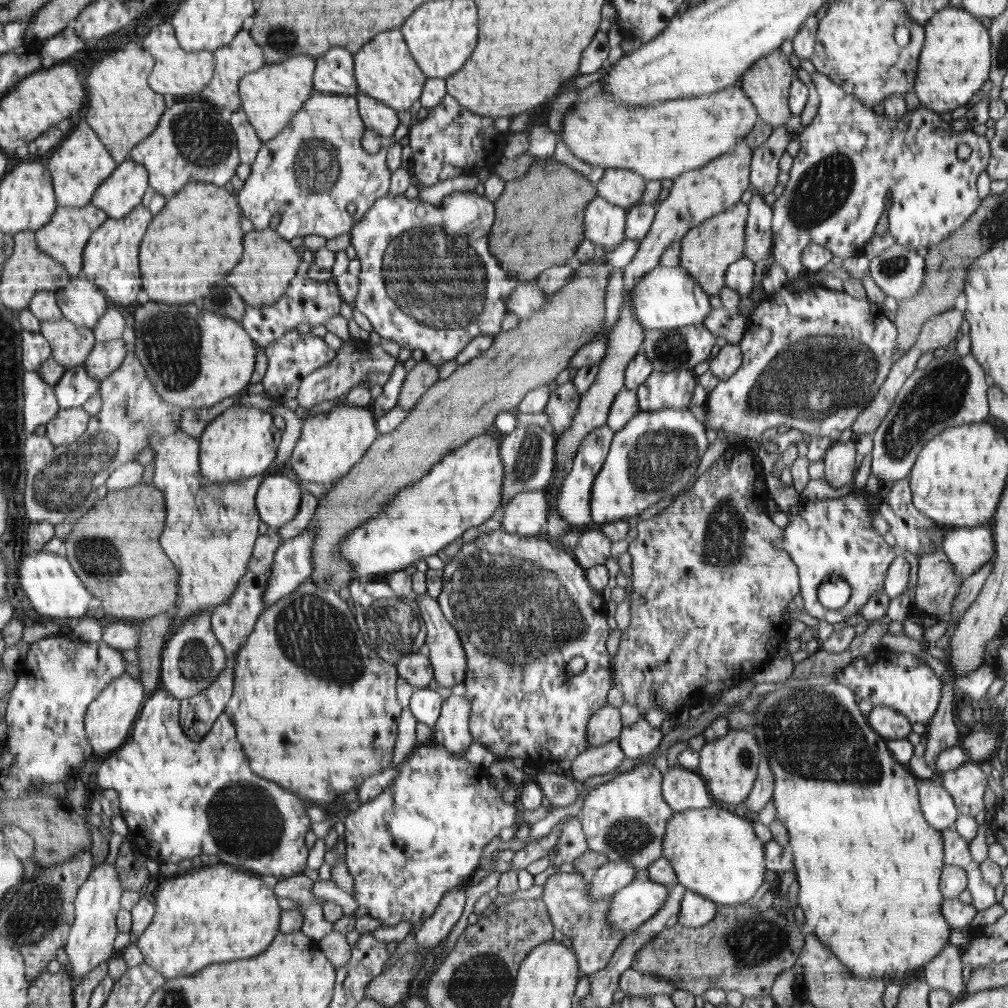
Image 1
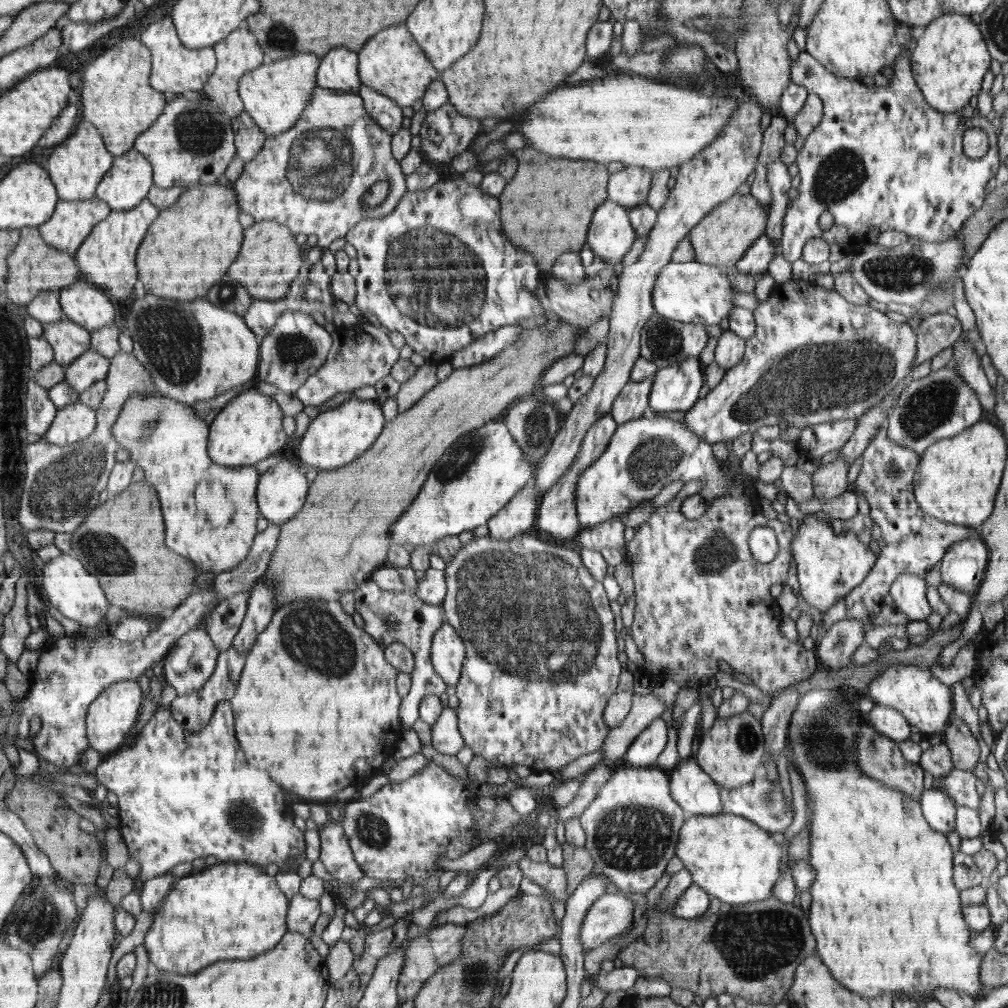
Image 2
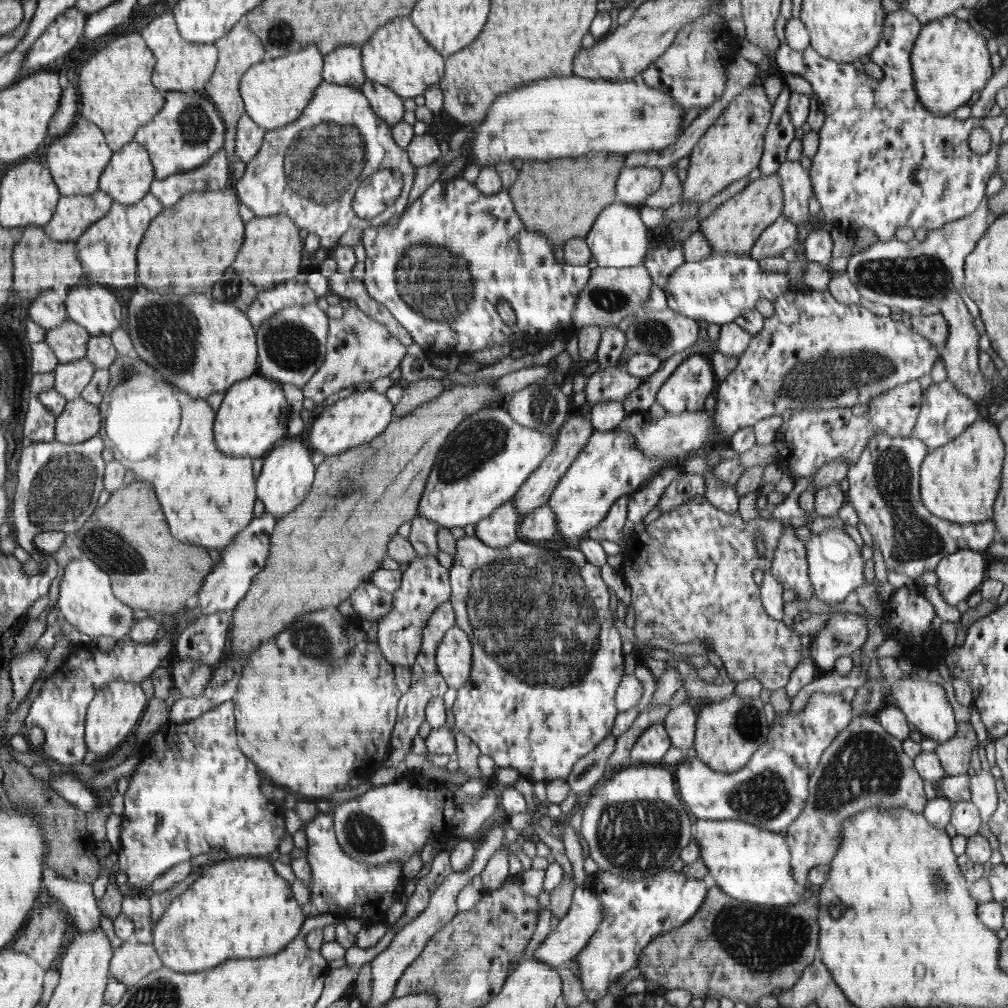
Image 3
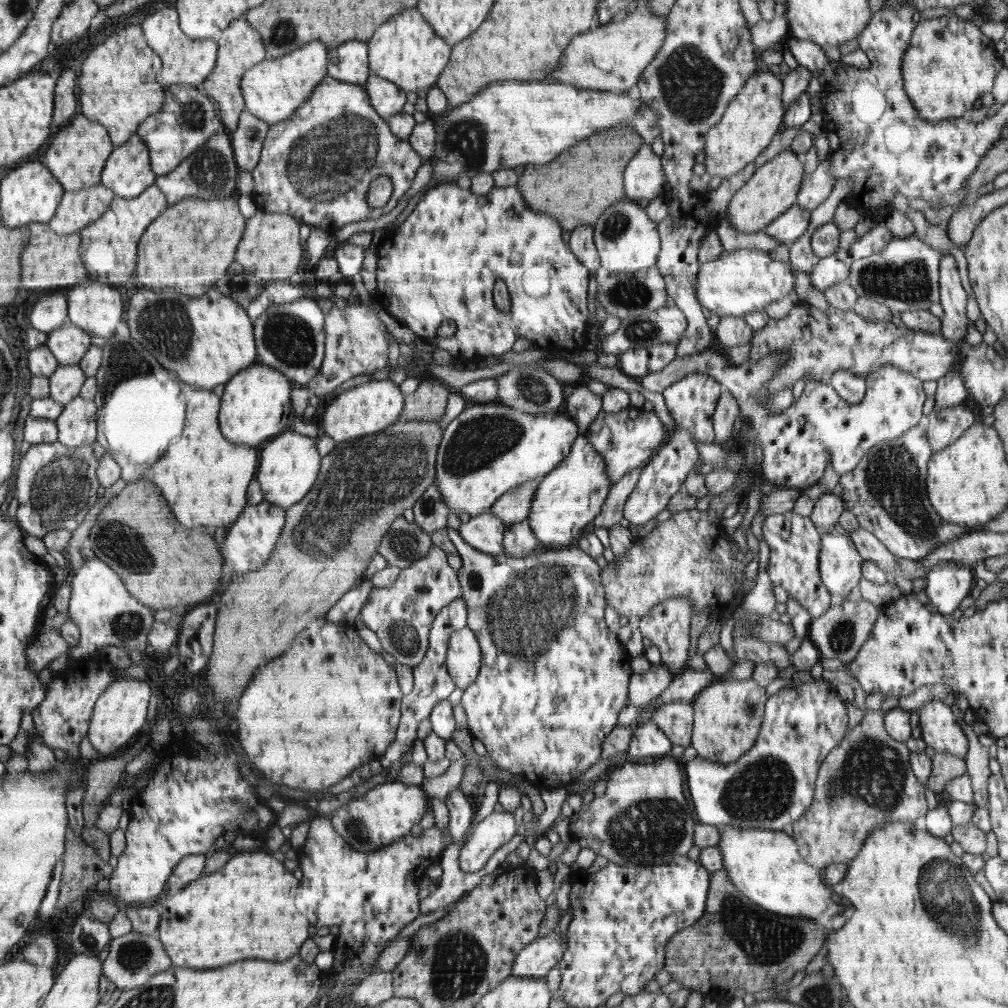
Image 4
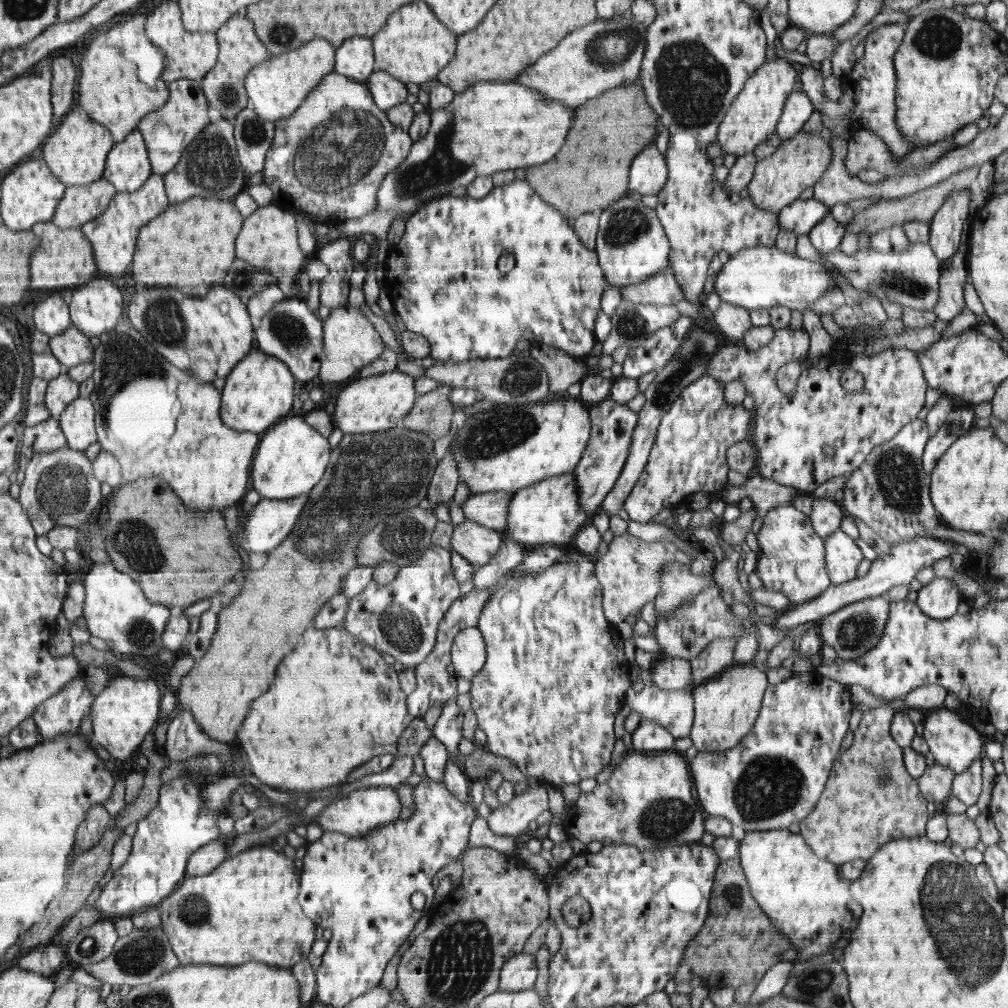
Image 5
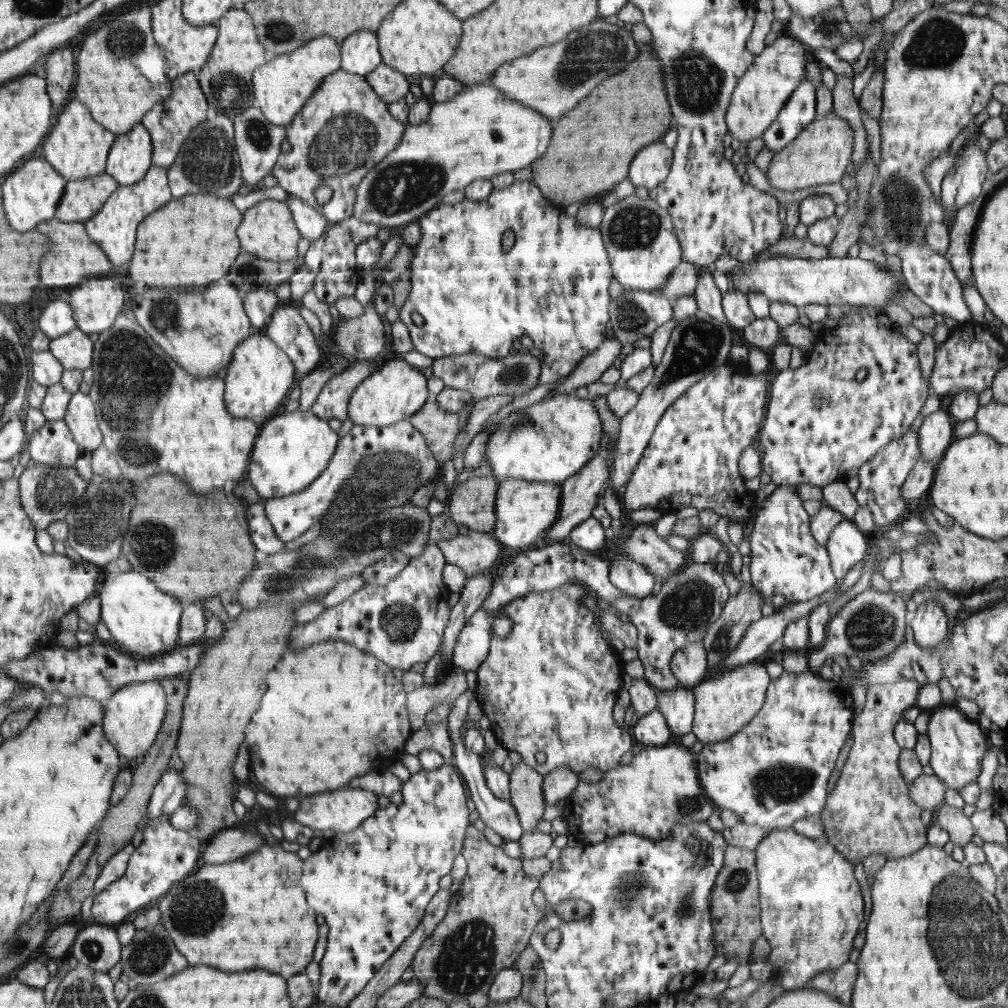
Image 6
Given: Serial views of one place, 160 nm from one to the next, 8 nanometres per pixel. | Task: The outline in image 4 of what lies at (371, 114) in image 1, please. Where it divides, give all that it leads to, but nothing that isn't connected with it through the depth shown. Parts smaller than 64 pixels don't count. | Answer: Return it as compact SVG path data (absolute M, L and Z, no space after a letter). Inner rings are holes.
M371 75L364 88L369 93L375 112L384 120L402 113L402 108L406 104L406 94L399 85L384 77Z

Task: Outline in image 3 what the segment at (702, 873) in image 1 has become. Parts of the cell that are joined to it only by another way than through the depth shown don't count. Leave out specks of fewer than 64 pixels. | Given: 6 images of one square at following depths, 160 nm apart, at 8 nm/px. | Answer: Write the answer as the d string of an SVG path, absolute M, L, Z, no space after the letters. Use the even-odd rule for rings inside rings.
M700 820L696 824L696 842L702 862L728 896L752 904L788 906L810 896L808 884L798 884L791 871L791 851L787 839L748 824L743 820Z

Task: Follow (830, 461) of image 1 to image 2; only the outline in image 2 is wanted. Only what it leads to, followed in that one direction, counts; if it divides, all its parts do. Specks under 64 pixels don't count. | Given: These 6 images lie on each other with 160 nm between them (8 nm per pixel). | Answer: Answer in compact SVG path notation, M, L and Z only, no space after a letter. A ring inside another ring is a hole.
M837 457L836 460L818 468L811 476L813 479L813 495L818 504L826 502L844 494L850 490L848 485L849 466L844 457Z

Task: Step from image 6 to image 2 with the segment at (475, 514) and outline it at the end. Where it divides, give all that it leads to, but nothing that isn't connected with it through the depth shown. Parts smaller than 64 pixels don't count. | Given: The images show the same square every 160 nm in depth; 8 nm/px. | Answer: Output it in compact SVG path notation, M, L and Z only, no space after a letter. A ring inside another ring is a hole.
M742 95L739 108L723 134L713 140L698 156L679 167L676 184L669 190L668 200L657 210L657 219L653 229L647 236L644 252L638 262L619 268L619 281L612 299L608 342L606 345L606 360L604 368L595 376L593 387L578 402L572 410L562 416L561 427L553 438L549 452L544 455L533 472L536 482L536 494L546 495L559 480L571 470L575 460L582 451L583 440L592 426L604 415L611 412L615 400L624 387L631 381L631 370L635 362L642 356L643 326L655 314L653 292L659 272L671 263L671 255L679 246L679 242L688 238L691 230L706 218L719 204L726 202L746 178L754 172L758 154L762 146L762 128L760 128L762 108L755 97Z

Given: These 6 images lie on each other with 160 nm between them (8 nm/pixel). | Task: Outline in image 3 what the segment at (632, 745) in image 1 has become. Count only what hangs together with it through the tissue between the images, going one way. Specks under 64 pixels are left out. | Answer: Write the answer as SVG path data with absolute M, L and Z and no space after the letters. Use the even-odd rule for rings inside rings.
M652 723L638 738L630 753L631 764L650 762L650 765L654 765L654 762L662 760L662 756L670 748L670 734L666 734L664 727L663 723Z

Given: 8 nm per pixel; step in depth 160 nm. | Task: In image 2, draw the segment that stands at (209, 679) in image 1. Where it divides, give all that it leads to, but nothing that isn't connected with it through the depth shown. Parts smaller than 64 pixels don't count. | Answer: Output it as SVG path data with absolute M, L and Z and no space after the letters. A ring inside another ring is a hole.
M272 524L255 538L251 554L230 572L222 572L213 580L218 599L224 601L238 592L250 591L253 582L267 571L271 555L277 548L279 526ZM209 614L201 623L198 623L191 631L184 634L164 658L164 672L160 676L165 684L169 684L176 690L178 697L184 698L192 691L201 689L214 672L219 650L214 646L205 629L205 621L208 617Z

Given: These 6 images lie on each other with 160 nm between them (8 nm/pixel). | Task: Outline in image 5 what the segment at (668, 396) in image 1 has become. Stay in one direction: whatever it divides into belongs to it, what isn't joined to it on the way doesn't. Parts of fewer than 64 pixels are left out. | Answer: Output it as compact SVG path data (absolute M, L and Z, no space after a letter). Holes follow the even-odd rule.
M702 375L691 382L672 403L668 412L660 421L657 435L652 445L648 461L640 479L636 482L632 493L624 502L623 508L628 512L630 520L647 524L664 508L675 509L687 504L692 494L708 493L710 500L724 501L724 488L728 484L728 448L737 442L744 441L750 432L752 416L741 404L727 404L724 400L725 383L714 376Z

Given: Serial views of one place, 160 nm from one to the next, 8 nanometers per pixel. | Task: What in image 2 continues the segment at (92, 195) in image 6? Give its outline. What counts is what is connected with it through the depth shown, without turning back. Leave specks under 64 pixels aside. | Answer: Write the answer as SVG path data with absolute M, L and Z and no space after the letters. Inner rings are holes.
M97 197L82 201L60 200L59 206L56 207L51 219L47 220L42 227L39 227L39 232L43 235L43 240L47 241L47 244L51 245L52 248L64 250L68 254L74 255L95 226L102 223L111 214L111 211L107 201L100 200Z

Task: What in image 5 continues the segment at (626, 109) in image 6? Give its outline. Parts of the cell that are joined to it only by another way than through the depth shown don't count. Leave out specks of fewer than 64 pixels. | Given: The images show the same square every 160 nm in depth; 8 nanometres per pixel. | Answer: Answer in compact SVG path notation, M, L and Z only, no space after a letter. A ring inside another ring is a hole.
M639 81L635 82L636 86L624 84L612 90L612 94L606 94L602 100L590 100L580 110L576 110L576 124L572 124L572 132L568 132L568 140L560 150L560 156L555 156L556 160L552 159L548 164L526 168L525 179L531 187L540 193L544 201L563 212L564 216L577 218L586 212L603 211L619 198L627 196L631 163L639 152L656 144L664 122L660 121L660 114L656 114L647 103L643 85Z

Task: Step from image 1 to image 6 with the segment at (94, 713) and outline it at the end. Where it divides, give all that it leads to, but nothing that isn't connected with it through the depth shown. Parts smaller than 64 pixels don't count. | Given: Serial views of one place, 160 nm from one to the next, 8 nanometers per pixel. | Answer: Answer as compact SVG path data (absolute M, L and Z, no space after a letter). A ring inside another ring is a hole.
M138 681L123 686L109 699L102 701L103 724L108 741L127 759L134 761L137 756L142 756L158 739L168 711L164 691L159 681Z

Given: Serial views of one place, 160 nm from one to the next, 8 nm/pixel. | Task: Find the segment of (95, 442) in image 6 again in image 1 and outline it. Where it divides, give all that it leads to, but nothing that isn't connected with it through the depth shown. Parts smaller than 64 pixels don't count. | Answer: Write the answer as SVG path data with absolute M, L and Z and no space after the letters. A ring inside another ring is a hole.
M83 407L60 408L47 424L46 436L52 444L68 447L87 432L91 417Z

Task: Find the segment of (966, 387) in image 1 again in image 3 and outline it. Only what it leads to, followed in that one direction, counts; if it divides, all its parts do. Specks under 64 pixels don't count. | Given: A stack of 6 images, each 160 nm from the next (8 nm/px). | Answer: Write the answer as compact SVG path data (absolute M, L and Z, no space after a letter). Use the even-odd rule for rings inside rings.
M946 379L937 384L932 383L930 387L923 391L920 412L912 433L927 446L927 450L930 452L954 440L966 428L980 419L976 401L954 389L954 386Z

